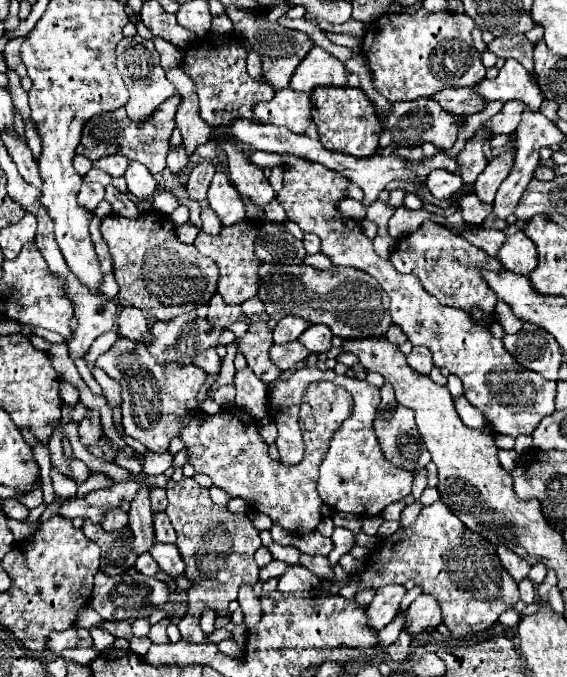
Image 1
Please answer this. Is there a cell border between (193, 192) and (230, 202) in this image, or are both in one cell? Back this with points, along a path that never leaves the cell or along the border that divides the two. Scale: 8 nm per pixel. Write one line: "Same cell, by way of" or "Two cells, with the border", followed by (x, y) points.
Two cells, with the border (207, 200), (207, 193), (210, 187), (210, 182), (212, 181), (214, 174), (218, 170)

